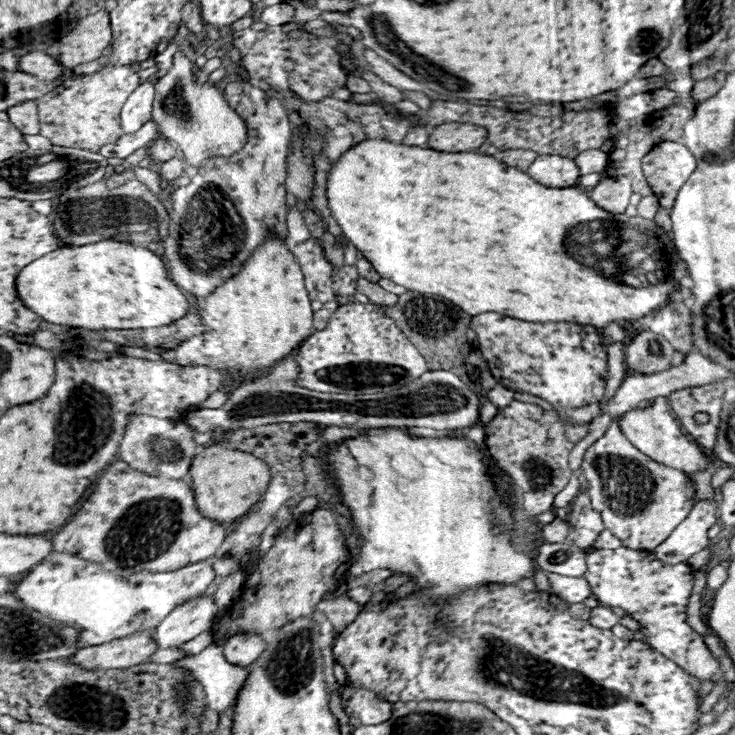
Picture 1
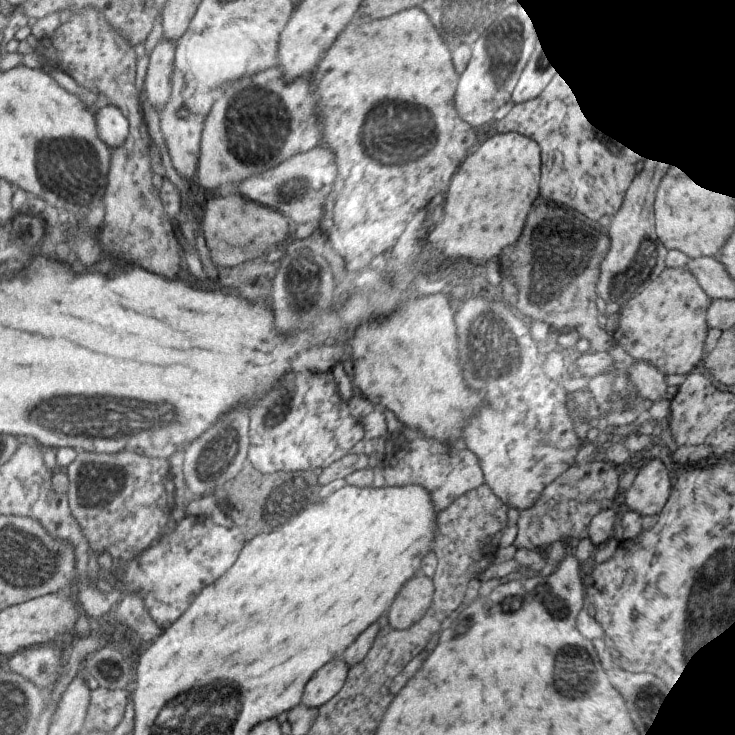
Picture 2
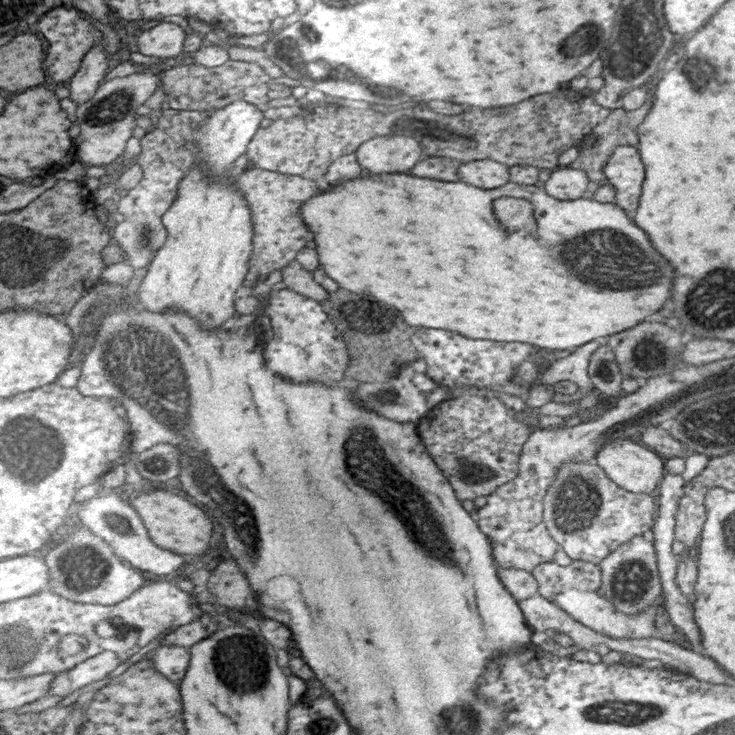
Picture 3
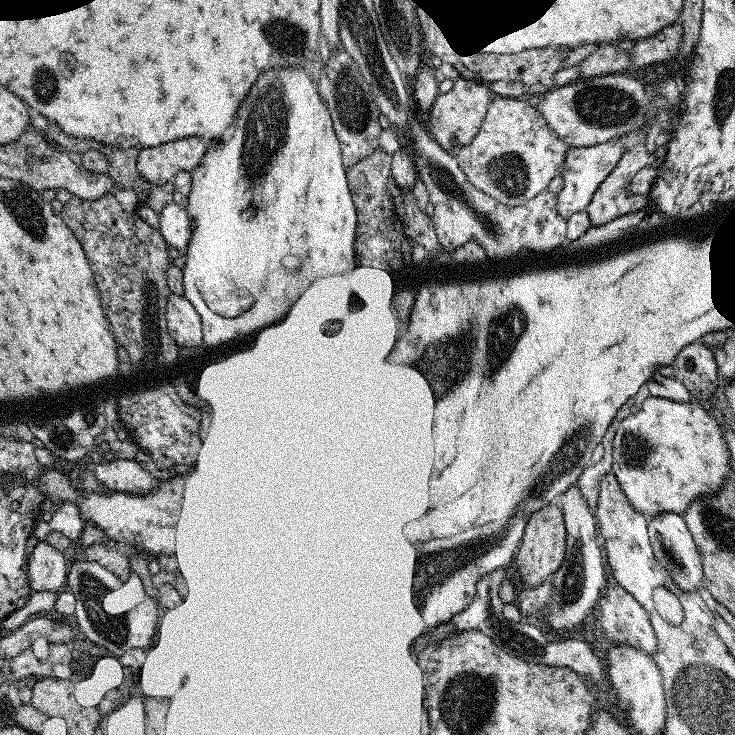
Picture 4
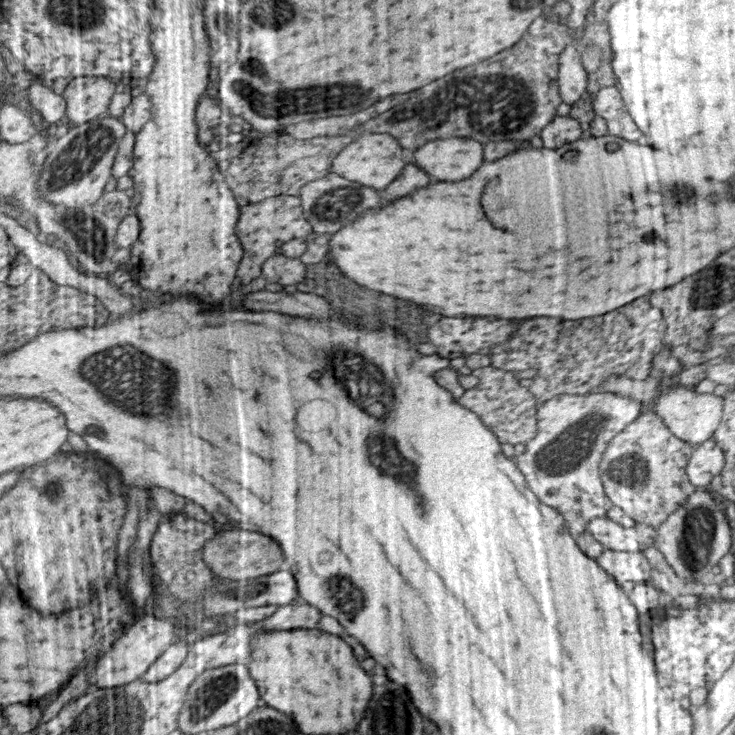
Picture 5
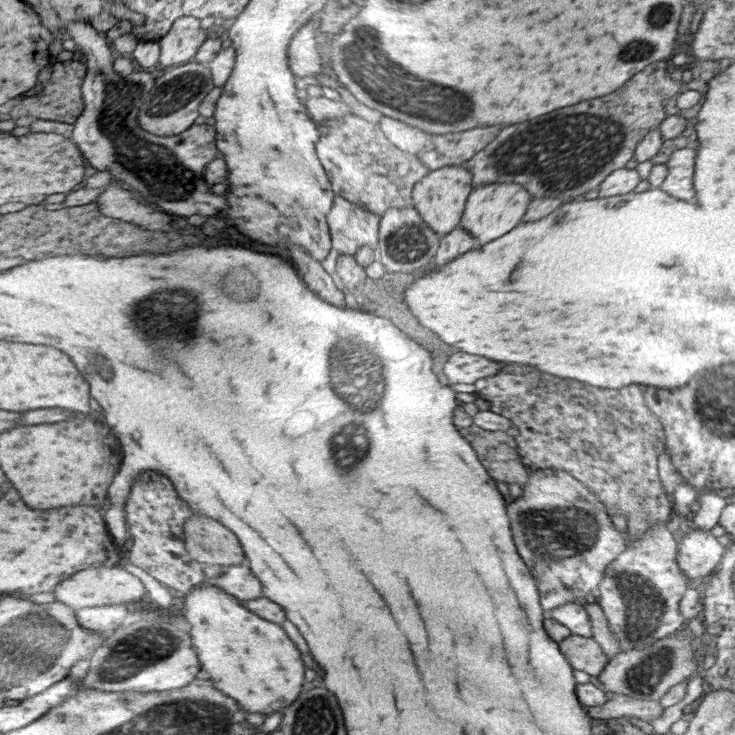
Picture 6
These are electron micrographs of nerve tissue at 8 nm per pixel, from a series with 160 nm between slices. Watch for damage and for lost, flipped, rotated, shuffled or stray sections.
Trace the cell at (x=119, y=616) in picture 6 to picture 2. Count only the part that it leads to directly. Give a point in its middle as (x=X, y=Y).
(x=259, y=121)

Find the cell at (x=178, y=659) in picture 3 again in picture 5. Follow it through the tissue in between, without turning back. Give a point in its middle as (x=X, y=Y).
(x=217, y=698)

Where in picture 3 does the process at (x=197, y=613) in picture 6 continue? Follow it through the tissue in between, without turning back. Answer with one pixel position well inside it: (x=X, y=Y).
(x=236, y=697)

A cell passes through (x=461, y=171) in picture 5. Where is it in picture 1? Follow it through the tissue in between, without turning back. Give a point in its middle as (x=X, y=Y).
(x=553, y=171)

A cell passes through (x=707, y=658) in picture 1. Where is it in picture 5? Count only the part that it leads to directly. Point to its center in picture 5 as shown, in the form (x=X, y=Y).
(x=610, y=535)

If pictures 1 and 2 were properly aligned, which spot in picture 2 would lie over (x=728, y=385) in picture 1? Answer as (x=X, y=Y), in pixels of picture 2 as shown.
(x=54, y=712)

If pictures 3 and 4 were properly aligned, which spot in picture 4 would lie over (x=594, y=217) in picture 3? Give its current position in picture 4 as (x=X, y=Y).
(x=214, y=196)

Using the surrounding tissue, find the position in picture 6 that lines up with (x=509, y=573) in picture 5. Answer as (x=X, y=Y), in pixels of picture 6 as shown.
(x=462, y=612)

